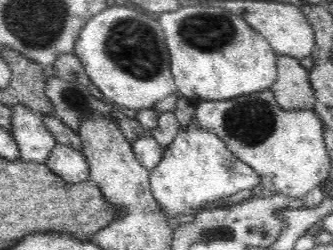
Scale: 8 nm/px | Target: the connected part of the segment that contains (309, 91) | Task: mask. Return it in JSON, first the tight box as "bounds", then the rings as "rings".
{"bounds":[271,56,315,110],"rings":[[[280,56],[277,59],[277,76],[271,90],[284,110],[312,110],[315,106],[315,91],[308,70],[298,58]]]}

